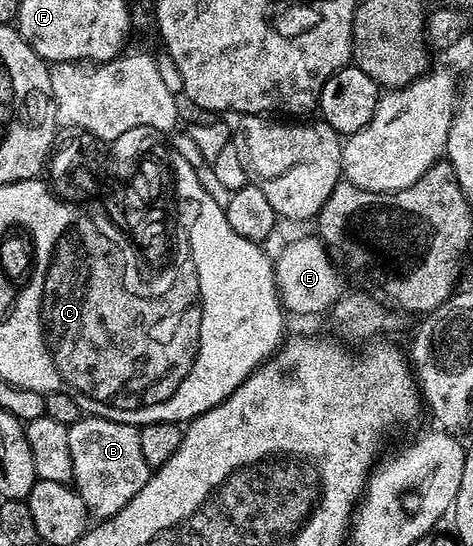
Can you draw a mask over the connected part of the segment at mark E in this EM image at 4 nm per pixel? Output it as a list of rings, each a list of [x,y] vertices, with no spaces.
[[[317,235],[302,236],[294,240],[273,261],[274,277],[278,279],[278,287],[282,303],[287,313],[295,312],[298,316],[314,316],[317,312],[329,313],[330,308],[344,295],[342,276],[336,265],[330,261],[331,253],[326,244]]]

